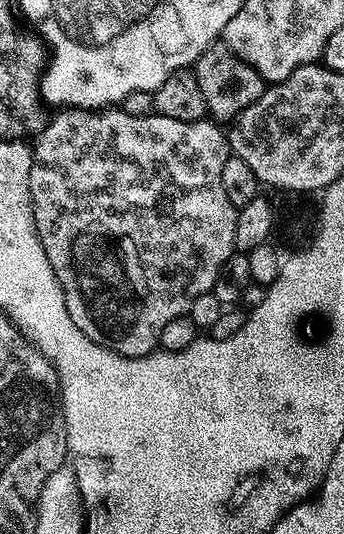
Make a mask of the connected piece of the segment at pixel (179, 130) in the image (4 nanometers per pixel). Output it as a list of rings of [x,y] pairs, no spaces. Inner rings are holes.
[[[123,108],[61,109],[56,115],[51,115],[48,125],[35,139],[30,168],[30,196],[36,235],[40,238],[42,248],[48,253],[52,266],[63,268],[68,257],[72,257],[72,274],[76,277],[76,286],[80,289],[93,320],[104,329],[103,337],[107,345],[116,353],[127,358],[141,358],[151,354],[160,345],[162,328],[166,328],[170,320],[185,317],[191,311],[194,300],[209,293],[215,287],[212,285],[222,278],[226,260],[234,253],[234,224],[238,209],[230,204],[230,196],[226,196],[226,188],[222,188],[222,168],[229,156],[227,133],[215,121],[170,120],[170,116],[155,112],[146,116],[130,116]]]

